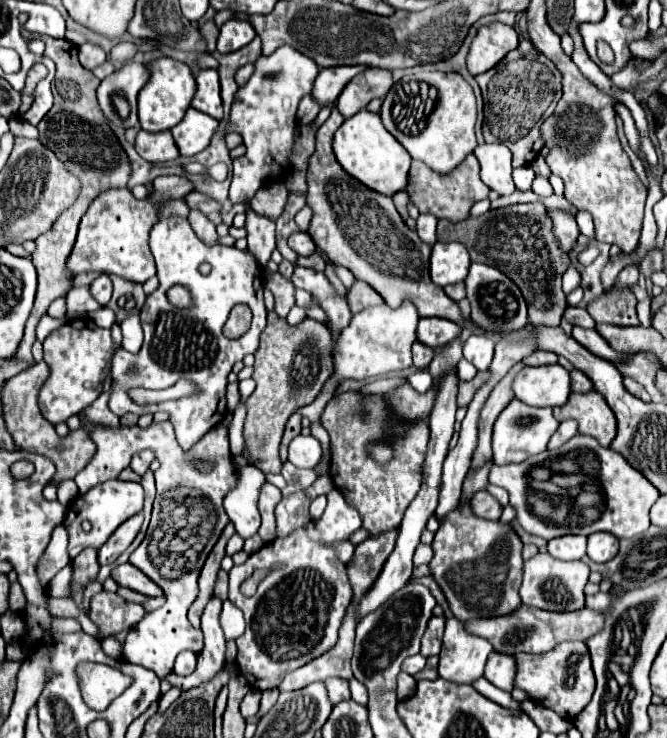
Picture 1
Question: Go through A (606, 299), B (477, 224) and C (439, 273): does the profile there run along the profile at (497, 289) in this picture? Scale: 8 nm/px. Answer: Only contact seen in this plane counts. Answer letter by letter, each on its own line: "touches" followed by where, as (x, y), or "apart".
A: apart
B: touches (511, 280)
C: touches (467, 272)

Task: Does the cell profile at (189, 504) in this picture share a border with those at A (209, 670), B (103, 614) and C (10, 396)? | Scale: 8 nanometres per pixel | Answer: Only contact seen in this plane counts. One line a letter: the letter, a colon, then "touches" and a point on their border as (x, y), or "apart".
A: touches (203, 641)
B: touches (142, 619)
C: touches (94, 452)

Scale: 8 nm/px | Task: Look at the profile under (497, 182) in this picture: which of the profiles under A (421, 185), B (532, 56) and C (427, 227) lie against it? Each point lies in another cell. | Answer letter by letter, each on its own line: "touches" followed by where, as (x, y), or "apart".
A: touches (479, 173)
B: touches (501, 144)
C: apart

